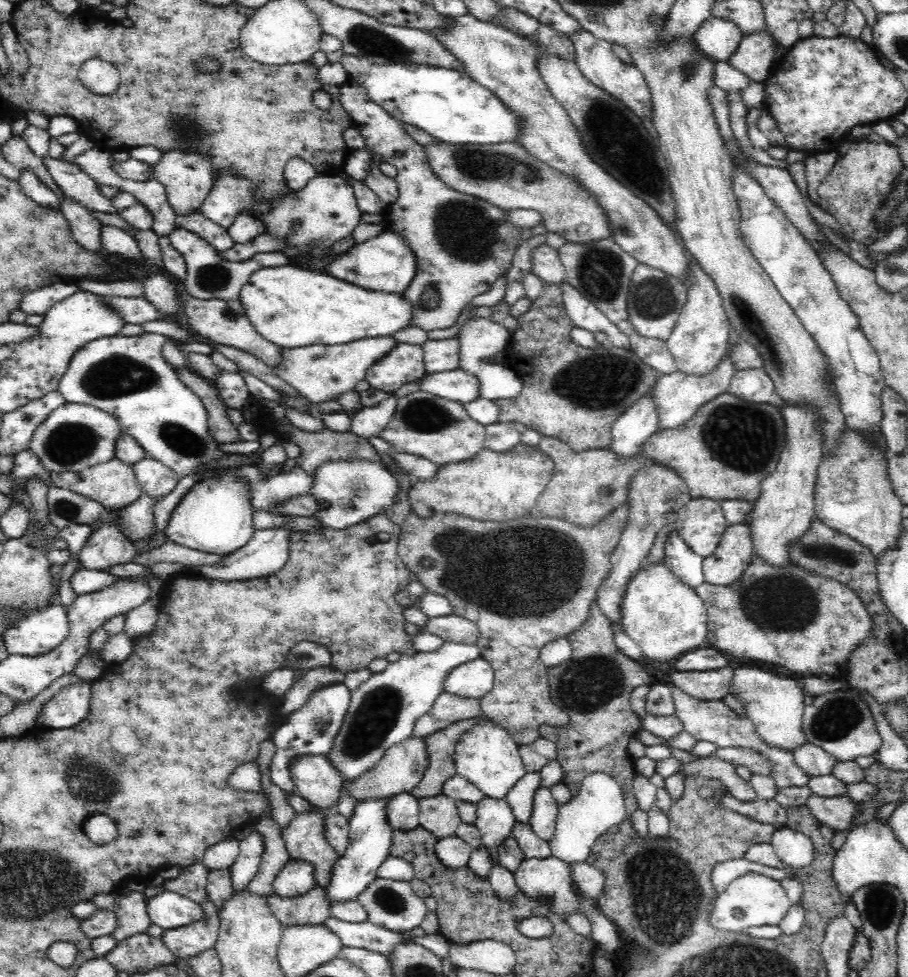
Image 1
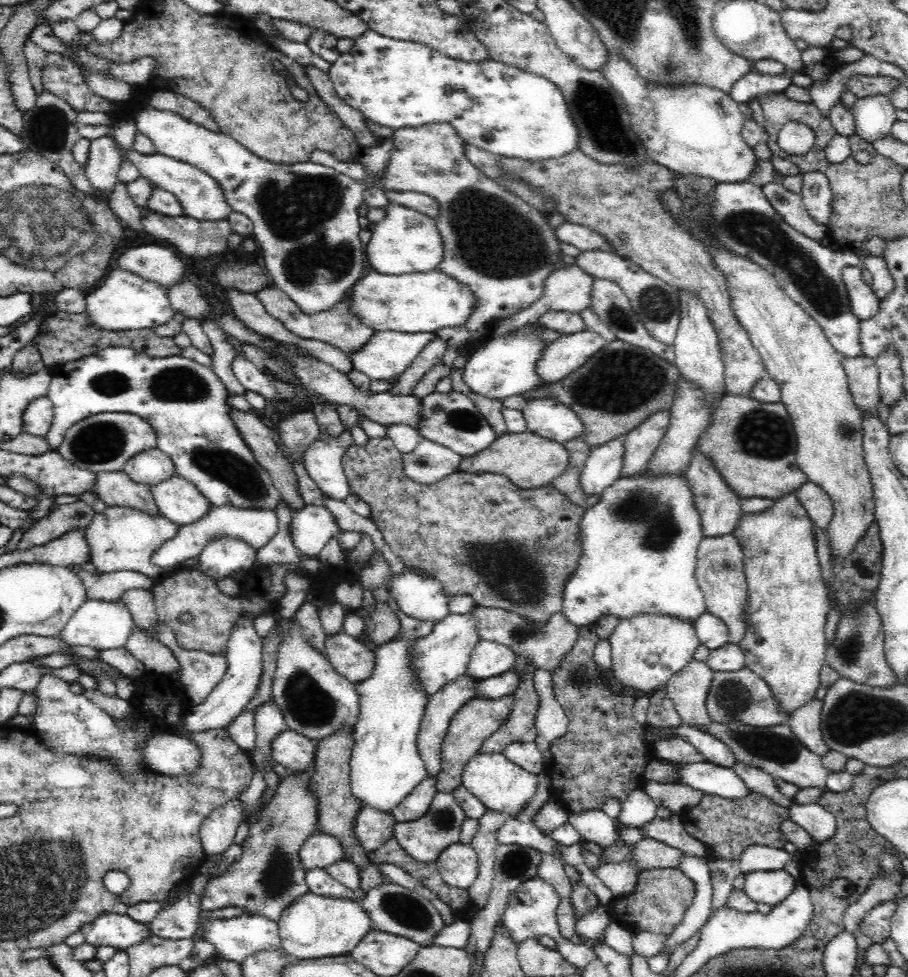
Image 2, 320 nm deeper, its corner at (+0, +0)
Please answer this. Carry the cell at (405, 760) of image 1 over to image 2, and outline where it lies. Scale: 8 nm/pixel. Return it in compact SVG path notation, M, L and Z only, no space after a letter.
M465 673L460 675L454 683L449 683L438 693L430 695L428 704L424 711L422 724L419 728L417 745L418 752L425 762L427 776L436 776L441 771L441 744L446 732L448 731L451 719L454 717L455 712L467 704L470 700L478 697L478 689L476 689L478 681L471 679L471 676Z

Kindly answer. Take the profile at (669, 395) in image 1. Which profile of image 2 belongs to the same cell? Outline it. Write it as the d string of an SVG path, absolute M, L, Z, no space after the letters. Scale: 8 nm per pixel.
M666 409L651 413L635 429L623 436L625 452L621 468L622 477L634 477L642 473L661 443L670 422Z

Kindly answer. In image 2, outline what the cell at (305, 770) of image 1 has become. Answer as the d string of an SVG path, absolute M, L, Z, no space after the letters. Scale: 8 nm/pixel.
M285 729L270 744L270 755L275 763L281 764L289 772L314 770L316 742L298 733Z

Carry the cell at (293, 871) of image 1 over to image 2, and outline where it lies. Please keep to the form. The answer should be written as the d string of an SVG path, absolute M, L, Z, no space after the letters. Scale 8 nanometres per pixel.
M317 829L305 840L299 855L303 867L308 870L308 868L325 868L333 862L342 860L344 851L335 836Z

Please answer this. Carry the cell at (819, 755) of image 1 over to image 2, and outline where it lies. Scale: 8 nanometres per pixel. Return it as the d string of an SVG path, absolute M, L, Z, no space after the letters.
M822 699L812 700L796 709L787 722L798 741L820 757L829 751L822 735L822 708Z

